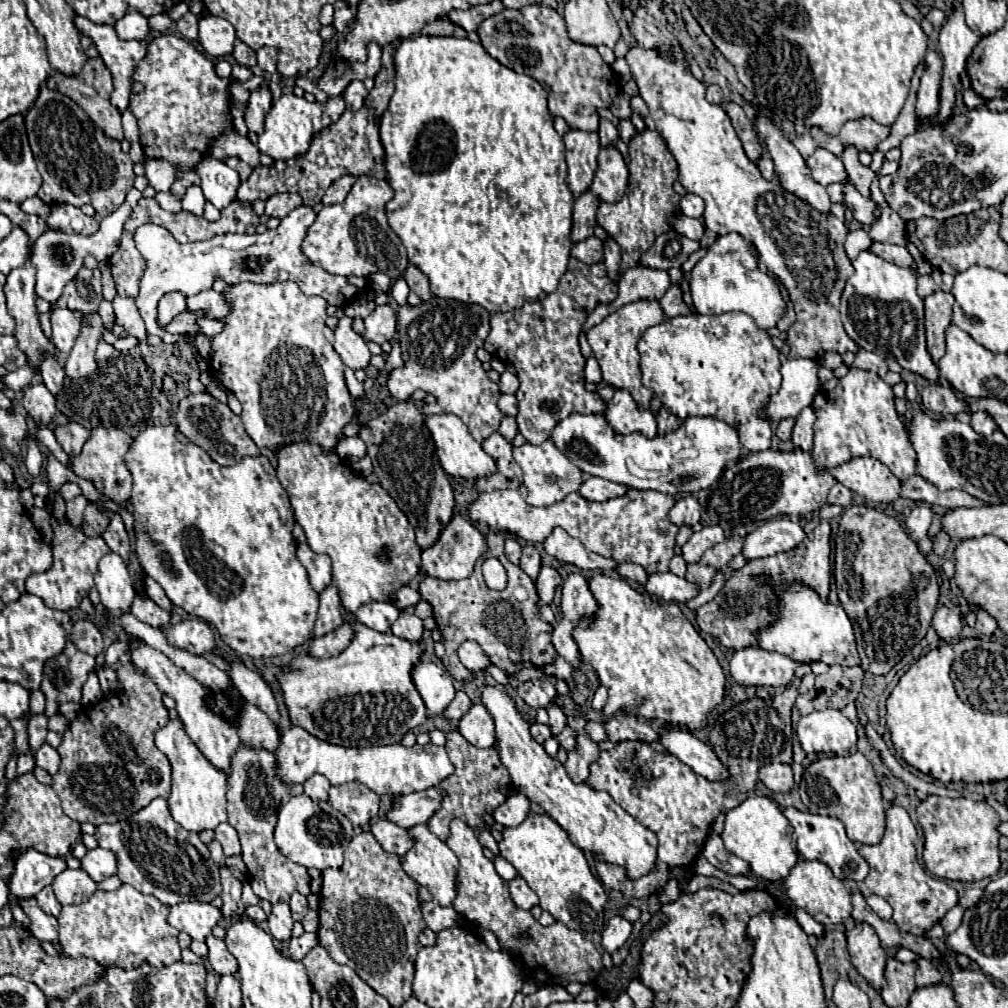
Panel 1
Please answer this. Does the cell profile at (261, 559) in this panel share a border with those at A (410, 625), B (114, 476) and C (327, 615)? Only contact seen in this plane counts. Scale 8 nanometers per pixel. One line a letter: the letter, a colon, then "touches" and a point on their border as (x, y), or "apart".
A: apart
B: touches (128, 468)
C: touches (316, 616)

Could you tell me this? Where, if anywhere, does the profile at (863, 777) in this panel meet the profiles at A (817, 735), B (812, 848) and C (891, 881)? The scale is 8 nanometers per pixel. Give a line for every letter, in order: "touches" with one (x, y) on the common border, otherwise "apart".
A: touches (835, 754)
B: touches (840, 821)
C: touches (884, 831)

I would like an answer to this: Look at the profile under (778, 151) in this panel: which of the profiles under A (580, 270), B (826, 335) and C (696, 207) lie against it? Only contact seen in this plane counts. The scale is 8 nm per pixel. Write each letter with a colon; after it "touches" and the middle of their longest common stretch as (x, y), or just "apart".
A: apart
B: touches (800, 198)
C: apart

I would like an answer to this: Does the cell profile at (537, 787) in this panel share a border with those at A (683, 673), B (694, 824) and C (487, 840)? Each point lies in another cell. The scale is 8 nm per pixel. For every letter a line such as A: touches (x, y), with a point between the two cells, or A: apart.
A: apart
B: touches (636, 821)
C: apart

